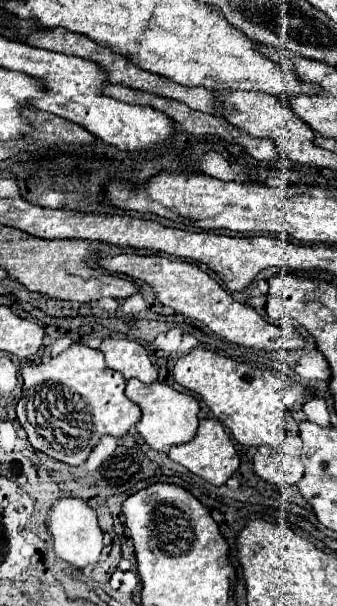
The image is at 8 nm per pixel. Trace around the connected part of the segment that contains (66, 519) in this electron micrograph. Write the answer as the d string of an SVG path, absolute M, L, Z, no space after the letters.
M60 498L52 504L48 512L48 532L54 540L54 552L60 560L72 564L74 568L84 568L90 562L96 562L100 558L100 552L104 548L102 544L102 530L98 528L96 522L96 512L80 498Z

